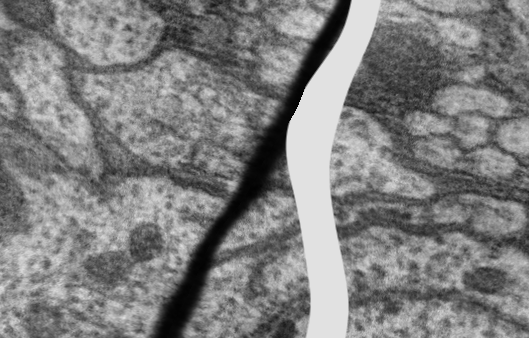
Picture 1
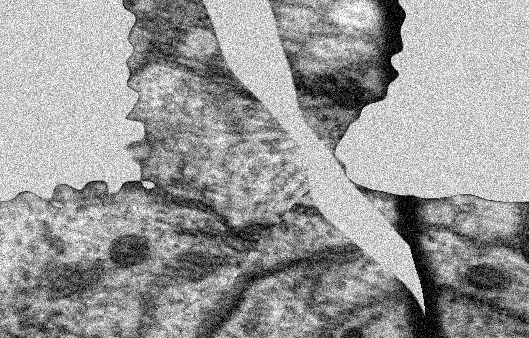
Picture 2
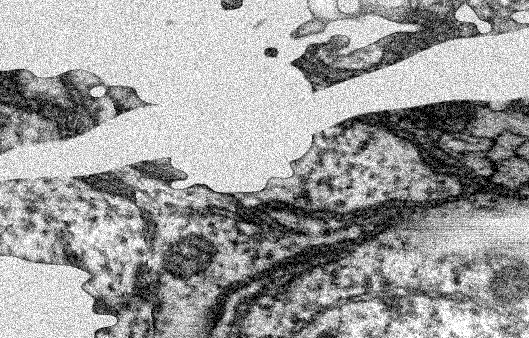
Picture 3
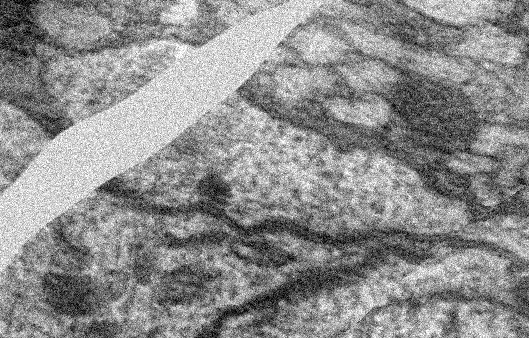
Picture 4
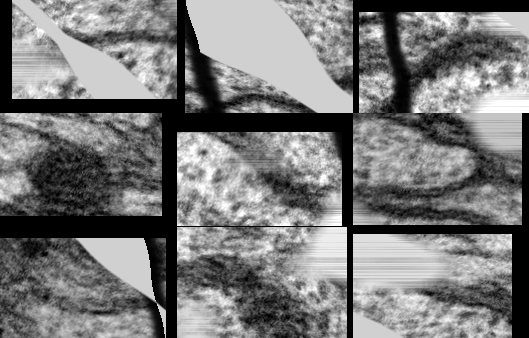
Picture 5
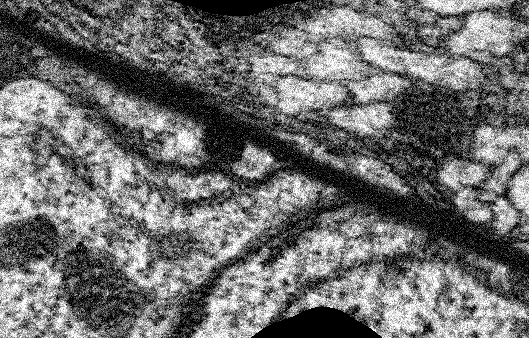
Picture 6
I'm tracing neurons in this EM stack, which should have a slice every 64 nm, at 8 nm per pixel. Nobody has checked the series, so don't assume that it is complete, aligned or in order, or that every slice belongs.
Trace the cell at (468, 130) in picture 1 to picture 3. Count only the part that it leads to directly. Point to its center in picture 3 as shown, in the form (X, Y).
(506, 144)

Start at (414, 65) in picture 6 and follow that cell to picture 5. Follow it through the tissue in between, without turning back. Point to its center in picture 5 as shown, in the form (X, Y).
(101, 138)

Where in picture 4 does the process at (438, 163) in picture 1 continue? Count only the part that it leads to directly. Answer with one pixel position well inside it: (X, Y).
(490, 197)

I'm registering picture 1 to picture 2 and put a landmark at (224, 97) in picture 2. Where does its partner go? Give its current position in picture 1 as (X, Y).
(237, 88)

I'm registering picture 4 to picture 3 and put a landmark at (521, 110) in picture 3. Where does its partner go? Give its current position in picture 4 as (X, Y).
(519, 124)

